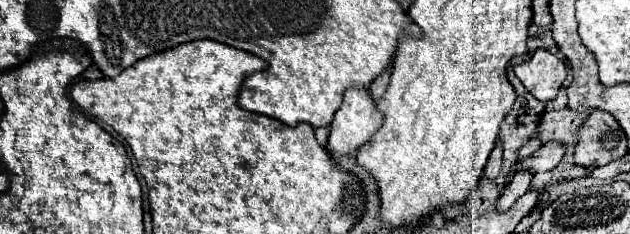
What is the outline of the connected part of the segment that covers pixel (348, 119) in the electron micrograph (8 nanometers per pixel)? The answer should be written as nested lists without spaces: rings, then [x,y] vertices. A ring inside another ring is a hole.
[[[349,88],[343,94],[343,104],[335,112],[329,134],[329,152],[351,154],[365,144],[383,122],[383,114],[377,110],[371,92],[367,88]]]

